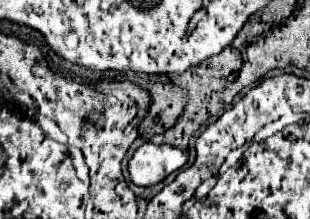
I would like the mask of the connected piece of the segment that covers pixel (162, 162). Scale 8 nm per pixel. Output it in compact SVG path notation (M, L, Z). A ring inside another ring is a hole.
M143 144L129 162L129 174L137 186L153 186L187 164L185 152L169 144Z

